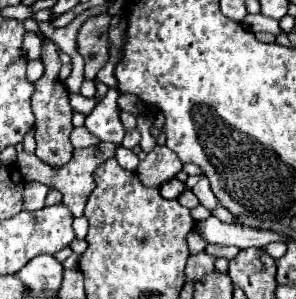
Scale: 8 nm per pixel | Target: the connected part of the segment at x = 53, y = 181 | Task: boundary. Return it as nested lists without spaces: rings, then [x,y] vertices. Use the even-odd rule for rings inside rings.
[[[102,142],[102,144],[98,144],[98,146],[90,146],[90,148],[74,150],[74,156],[72,156],[70,164],[66,164],[64,168],[58,168],[58,170],[48,168],[48,166],[40,166],[40,158],[38,158],[36,154],[26,154],[24,150],[18,152],[18,160],[16,160],[16,164],[18,164],[18,170],[22,172],[22,176],[24,176],[28,182],[42,182],[42,184],[46,184],[48,188],[56,188],[56,190],[60,190],[62,196],[64,196],[62,202],[72,210],[72,214],[74,214],[74,216],[82,216],[84,206],[86,206],[86,200],[88,200],[90,192],[92,192],[94,186],[96,186],[96,184],[94,184],[94,178],[92,178],[94,170],[98,168],[98,164],[106,162],[108,158],[114,158],[118,146],[120,146],[120,144]]]

